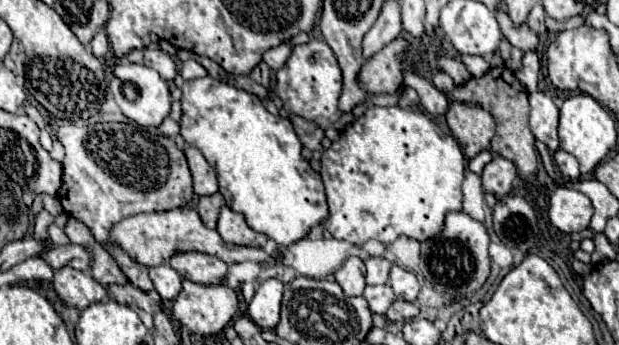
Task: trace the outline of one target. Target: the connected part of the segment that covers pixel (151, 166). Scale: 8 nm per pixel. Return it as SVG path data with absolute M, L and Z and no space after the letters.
M72 121L60 123L56 131L58 141L64 145L64 175L62 187L58 191L58 201L70 217L76 217L98 241L108 239L108 231L114 223L124 217L146 213L146 211L168 211L172 207L184 207L192 201L192 175L184 157L184 151L176 147L176 143L158 133L150 133L146 127L132 123L94 123L94 125L78 125Z

